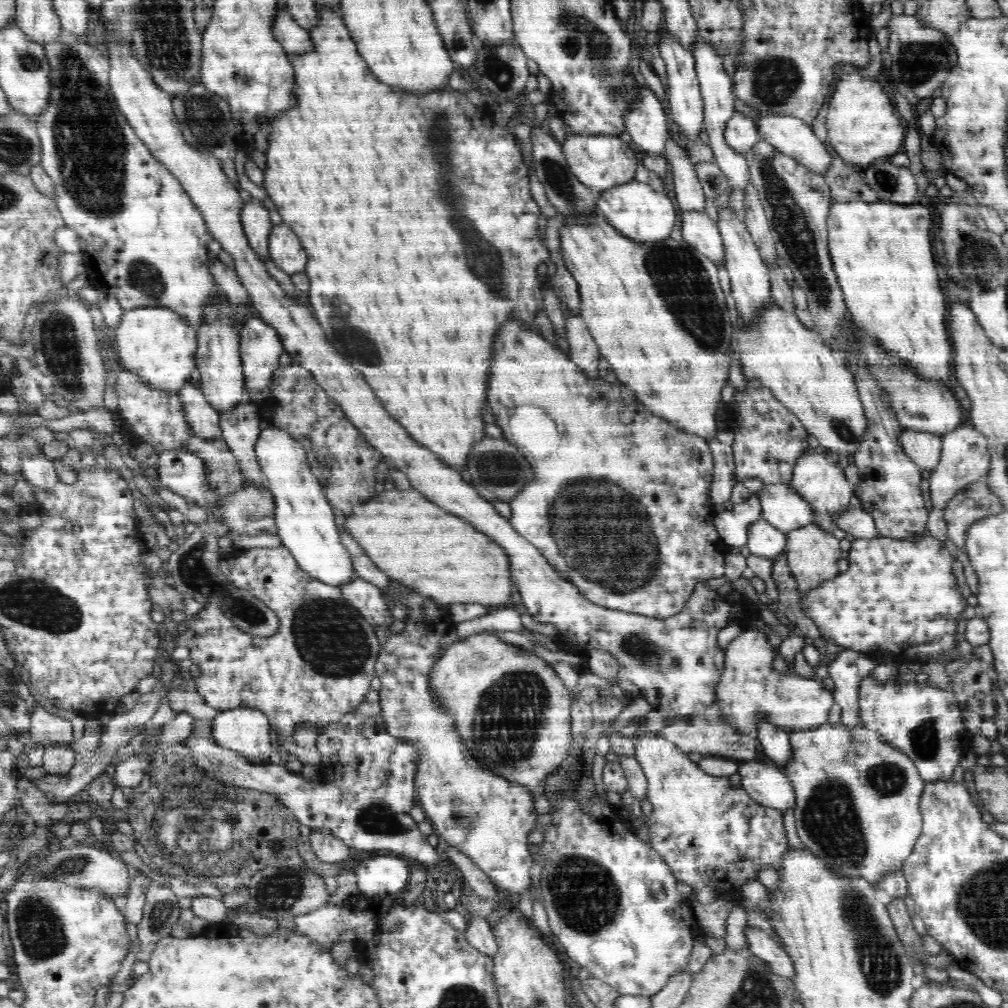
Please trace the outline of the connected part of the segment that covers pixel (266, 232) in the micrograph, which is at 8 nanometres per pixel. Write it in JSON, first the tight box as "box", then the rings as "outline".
{"box":[241,198,272,261],"outline":[[[251,198],[244,203],[241,214],[244,234],[250,249],[257,254],[262,261],[269,256],[269,238],[272,230],[270,213],[258,199]]]}

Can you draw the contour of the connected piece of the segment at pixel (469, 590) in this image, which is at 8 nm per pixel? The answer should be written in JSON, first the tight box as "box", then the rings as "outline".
{"box":[344,490,514,609],"outline":[[[392,490],[392,492],[384,492],[384,494],[378,494],[376,498],[372,498],[372,500],[370,500],[368,504],[364,504],[364,506],[354,506],[352,514],[350,514],[350,516],[346,516],[344,527],[346,527],[346,531],[348,531],[348,533],[358,541],[360,547],[364,549],[364,553],[368,555],[368,558],[370,558],[374,565],[382,570],[382,572],[385,572],[392,581],[406,584],[406,587],[409,587],[417,594],[424,597],[430,596],[430,599],[433,599],[440,605],[448,607],[448,604],[450,604],[449,607],[455,609],[455,606],[452,606],[452,604],[480,602],[480,604],[484,604],[484,606],[498,608],[500,606],[492,606],[492,604],[504,604],[504,602],[508,602],[508,600],[510,600],[514,584],[512,577],[510,577],[510,557],[506,556],[506,551],[504,551],[496,541],[486,538],[486,534],[478,532],[476,528],[472,528],[470,524],[466,524],[462,518],[458,518],[458,516],[452,516],[452,514],[444,512],[440,506],[432,504],[430,500],[426,500],[426,498],[424,498],[420,492],[416,492],[416,490],[406,490],[406,492],[404,492],[404,490],[400,490],[400,492],[398,492],[398,490]]]}

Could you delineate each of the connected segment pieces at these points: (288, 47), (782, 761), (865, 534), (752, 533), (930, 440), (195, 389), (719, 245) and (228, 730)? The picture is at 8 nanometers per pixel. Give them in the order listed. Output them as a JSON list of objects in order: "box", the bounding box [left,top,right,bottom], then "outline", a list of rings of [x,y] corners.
[{"box":[273,13,313,56],"outline":[[[278,13],[275,16],[273,35],[290,56],[304,54],[313,49],[307,29],[302,28],[291,14]]]},{"box":[757,722,792,767],"outline":[[[760,722],[757,726],[757,741],[762,746],[764,756],[775,766],[784,767],[788,761],[792,760],[790,736],[784,729],[768,722]]]},{"box":[833,505,881,539],"outline":[[[848,505],[842,514],[833,520],[833,523],[847,533],[853,534],[856,539],[874,539],[881,536],[876,530],[874,519],[864,509]]]},{"box":[747,517,786,559],"outline":[[[762,517],[748,528],[747,546],[751,554],[774,559],[786,548],[786,533]]]},{"box":[899,429,942,473],"outline":[[[906,429],[899,438],[901,449],[921,468],[929,473],[941,459],[942,435]]]},{"box":[178,380,222,439],"outline":[[[190,380],[178,392],[182,401],[184,418],[190,425],[193,436],[203,439],[222,439],[219,427],[219,413],[206,400],[204,391]]]},{"box":[682,211,724,265],"outline":[[[682,211],[682,234],[686,243],[710,258],[714,265],[723,265],[724,243],[712,213]]]},{"box":[212,707,272,765],"outline":[[[248,707],[220,710],[214,718],[212,739],[240,753],[249,763],[262,765],[272,754],[271,725],[262,711]]]}]

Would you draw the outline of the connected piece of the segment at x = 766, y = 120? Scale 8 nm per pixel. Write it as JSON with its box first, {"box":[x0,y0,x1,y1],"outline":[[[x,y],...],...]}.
{"box":[753,114,832,176],"outline":[[[768,114],[762,118],[753,118],[758,125],[758,141],[766,141],[774,146],[779,152],[794,158],[799,164],[806,166],[818,176],[824,176],[828,168],[832,168],[832,155],[828,153],[825,144],[813,132],[812,124],[805,124],[802,120],[786,114]]]}

